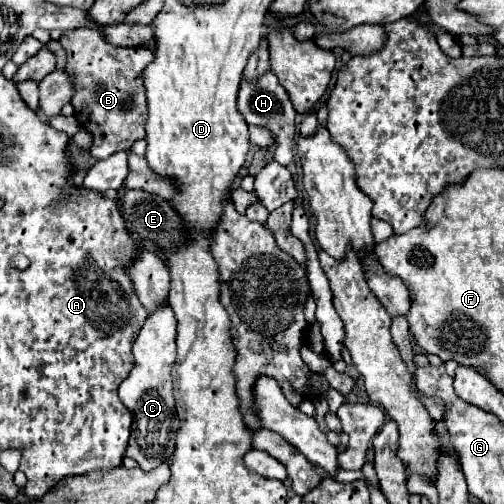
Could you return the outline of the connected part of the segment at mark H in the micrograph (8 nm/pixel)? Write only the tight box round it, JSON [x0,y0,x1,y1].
[238,72,296,166]

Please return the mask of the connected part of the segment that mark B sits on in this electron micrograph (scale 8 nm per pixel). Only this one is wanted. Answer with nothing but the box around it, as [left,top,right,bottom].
[60,28,154,158]

